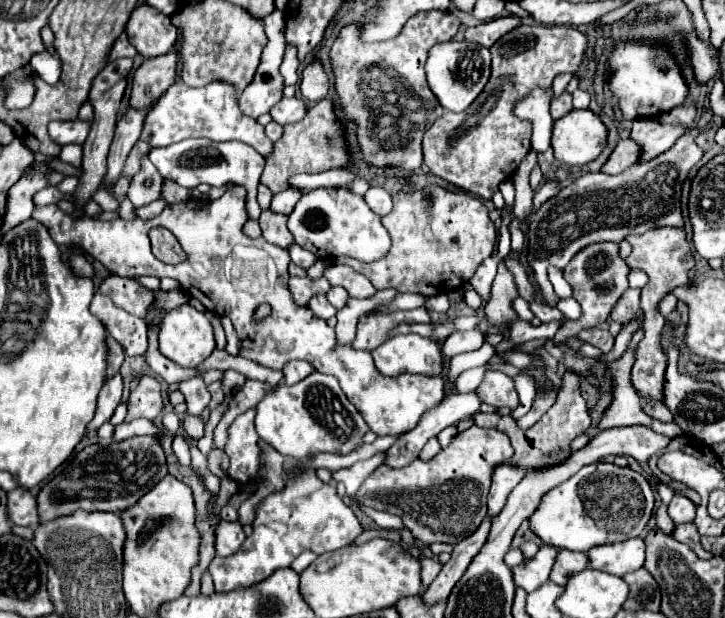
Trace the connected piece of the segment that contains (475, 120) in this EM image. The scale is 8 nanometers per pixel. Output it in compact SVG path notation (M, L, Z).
M522 24L514 28L510 34L504 34L498 42L492 44L492 74L482 90L482 94L466 108L466 112L452 114L446 112L438 118L424 134L424 164L432 170L432 174L444 178L446 182L472 192L478 198L490 200L498 190L500 182L510 178L518 168L522 158L530 152L530 124L518 120L512 114L512 106L516 100L526 96L536 86L552 86L552 78L560 72L576 72L586 48L586 36L576 28L568 26L542 26L542 24Z

